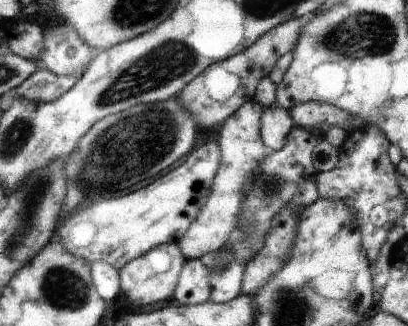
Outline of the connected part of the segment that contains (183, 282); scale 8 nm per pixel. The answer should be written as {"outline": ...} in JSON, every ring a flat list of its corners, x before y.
{"outline":[[207,254,201,259,186,262,172,297,174,302,179,305,195,305,211,300,210,268,206,265,212,260,212,255]]}

